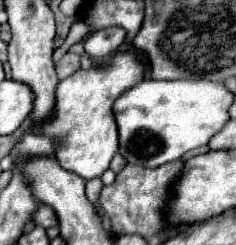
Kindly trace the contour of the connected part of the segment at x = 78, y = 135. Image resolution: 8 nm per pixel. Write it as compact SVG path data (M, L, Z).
M117 51L105 67L93 67L89 71L79 69L73 77L63 79L55 91L55 107L49 121L37 127L37 133L59 141L57 161L65 171L77 173L83 179L101 177L119 149L117 125L113 121L113 101L127 89L143 81L145 65L131 51Z

